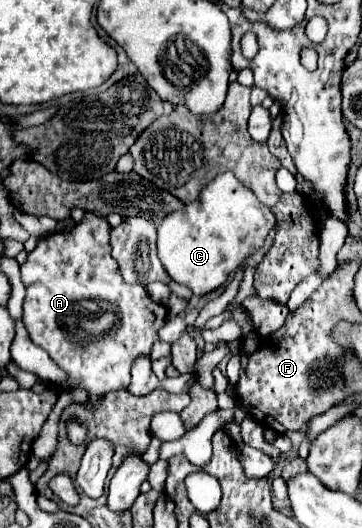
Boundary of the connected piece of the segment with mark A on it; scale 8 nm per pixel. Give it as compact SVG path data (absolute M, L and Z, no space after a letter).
M85 214L85 218L73 228L73 232L69 232L69 234L57 234L57 232L55 232L55 234L51 234L51 236L45 236L43 240L39 240L39 242L37 242L37 248L27 256L25 264L21 266L21 280L23 280L25 290L27 290L25 300L23 300L23 322L25 322L25 328L29 330L31 340L33 340L37 346L45 348L47 354L51 356L51 360L53 360L63 372L67 372L67 382L65 382L65 384L55 384L53 388L55 388L59 394L61 394L61 392L67 392L67 394L69 394L69 392L73 392L75 388L85 390L85 392L87 392L87 402L85 402L85 406L91 408L91 410L103 400L103 396L105 396L107 392L127 388L127 384L129 384L129 380L131 380L129 372L131 372L131 364L135 362L135 356L139 356L139 354L147 356L147 354L151 352L153 344L157 342L157 332L159 332L159 328L161 328L161 326L165 324L165 320L167 320L167 306L163 306L163 304L159 306L159 304L149 296L149 292L147 292L141 284L125 284L125 280L119 276L119 268L117 268L117 264L115 264L115 260L113 260L113 256L111 256L109 232L111 232L111 226L109 226L109 222L107 222L105 218L95 216L95 214Z

